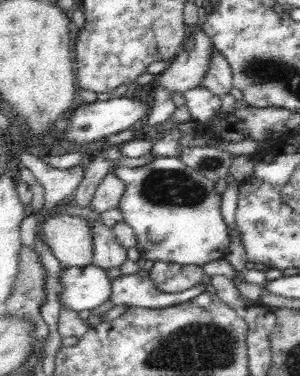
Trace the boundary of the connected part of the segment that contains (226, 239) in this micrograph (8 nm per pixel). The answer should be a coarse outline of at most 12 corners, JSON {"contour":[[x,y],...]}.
{"contour":[[178,157],[114,172],[142,259],[228,255],[215,182]]}

